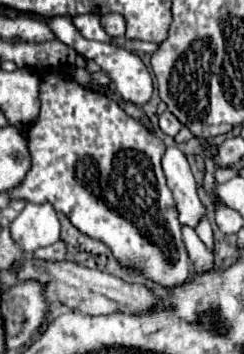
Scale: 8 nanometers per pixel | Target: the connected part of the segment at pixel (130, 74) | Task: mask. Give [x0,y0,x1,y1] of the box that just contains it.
[47,17,153,105]

